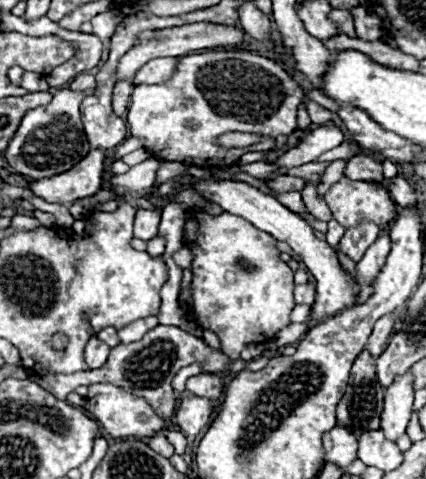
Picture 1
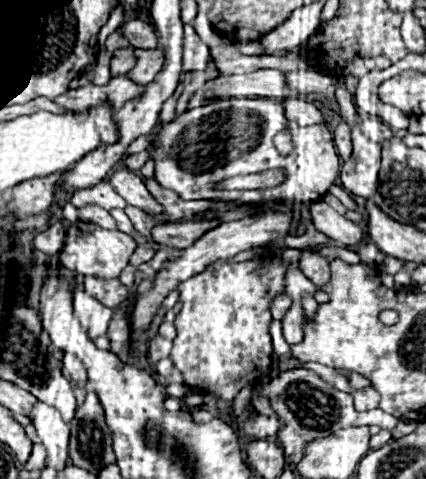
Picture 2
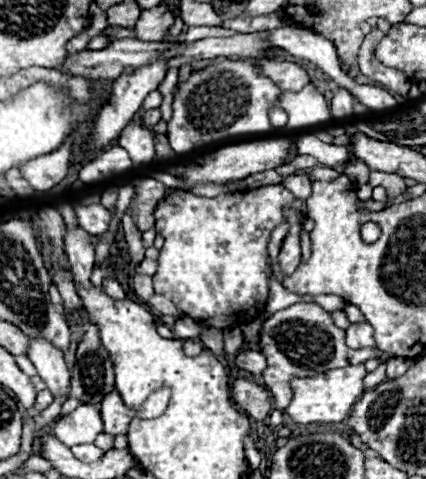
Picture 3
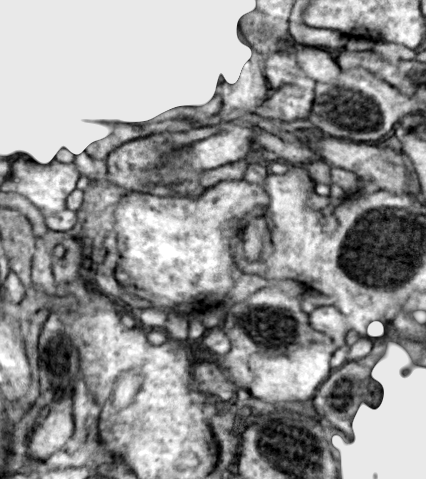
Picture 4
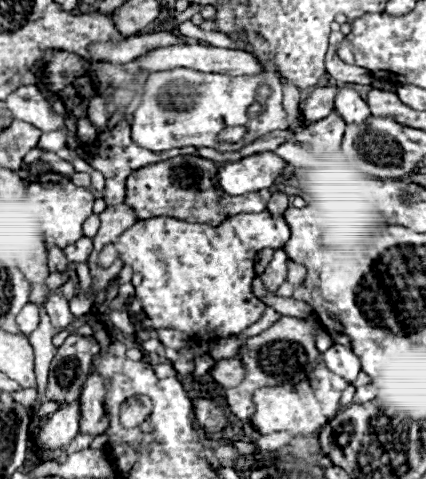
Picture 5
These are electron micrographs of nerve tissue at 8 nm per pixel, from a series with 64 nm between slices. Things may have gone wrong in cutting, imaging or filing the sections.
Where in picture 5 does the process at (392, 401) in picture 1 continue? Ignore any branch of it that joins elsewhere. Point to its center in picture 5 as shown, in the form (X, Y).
(13, 353)

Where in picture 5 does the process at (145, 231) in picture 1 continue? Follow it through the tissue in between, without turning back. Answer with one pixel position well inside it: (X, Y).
(280, 201)

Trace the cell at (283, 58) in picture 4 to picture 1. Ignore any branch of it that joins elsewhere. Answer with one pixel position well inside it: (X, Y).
(121, 91)

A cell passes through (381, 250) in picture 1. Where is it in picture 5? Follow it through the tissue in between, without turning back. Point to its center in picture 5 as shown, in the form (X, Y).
(58, 309)

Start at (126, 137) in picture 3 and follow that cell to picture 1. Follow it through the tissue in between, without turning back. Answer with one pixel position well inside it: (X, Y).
(319, 139)

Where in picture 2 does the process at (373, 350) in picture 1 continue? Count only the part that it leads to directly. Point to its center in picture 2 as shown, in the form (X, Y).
(75, 369)

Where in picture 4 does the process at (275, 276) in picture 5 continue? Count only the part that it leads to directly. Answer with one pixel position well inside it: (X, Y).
(255, 237)

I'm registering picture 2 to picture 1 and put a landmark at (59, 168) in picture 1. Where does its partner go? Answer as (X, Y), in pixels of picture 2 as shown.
(406, 219)

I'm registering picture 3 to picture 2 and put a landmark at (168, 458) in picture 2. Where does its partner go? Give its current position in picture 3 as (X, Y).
(164, 385)

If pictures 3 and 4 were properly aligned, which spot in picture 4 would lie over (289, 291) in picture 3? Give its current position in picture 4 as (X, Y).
(249, 278)

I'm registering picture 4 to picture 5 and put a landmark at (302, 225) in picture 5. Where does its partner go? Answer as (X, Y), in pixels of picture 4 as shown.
(282, 190)

